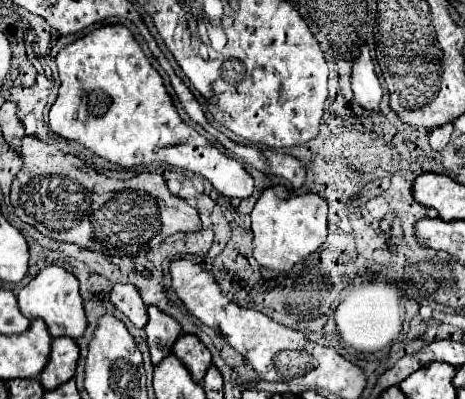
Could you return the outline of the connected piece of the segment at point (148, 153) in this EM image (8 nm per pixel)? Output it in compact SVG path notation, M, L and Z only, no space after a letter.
M118 23L118 25L102 25L82 39L66 45L60 49L56 57L56 65L60 71L60 93L56 103L50 109L50 129L58 133L64 139L76 141L96 155L100 155L106 161L118 163L122 167L132 167L140 163L152 163L152 161L162 161L170 163L174 167L204 175L216 189L218 193L226 197L238 197L238 199L248 199L254 189L254 181L250 173L238 163L236 159L226 157L220 149L216 149L206 137L196 133L190 125L186 125L174 103L172 97L168 95L164 81L160 73L152 67L150 59L144 55L140 45L136 43L132 31Z

